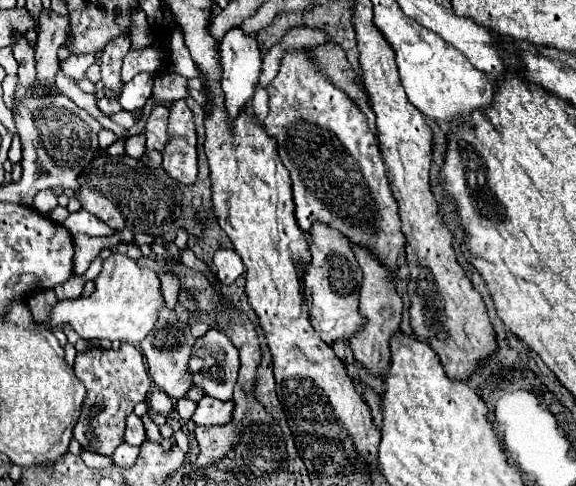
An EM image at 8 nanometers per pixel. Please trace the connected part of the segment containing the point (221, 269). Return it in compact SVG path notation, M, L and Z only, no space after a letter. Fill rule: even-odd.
M222 248L214 254L214 272L222 284L232 284L244 272L244 264L234 250Z

